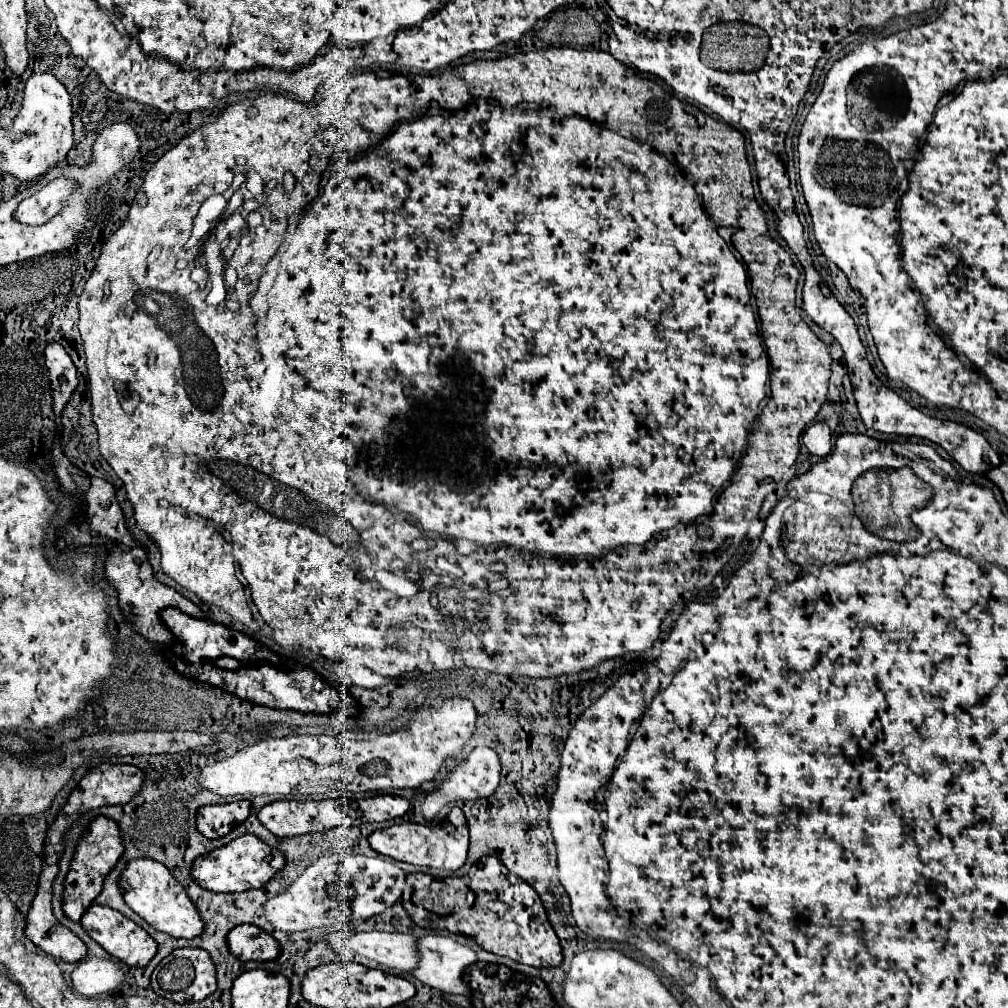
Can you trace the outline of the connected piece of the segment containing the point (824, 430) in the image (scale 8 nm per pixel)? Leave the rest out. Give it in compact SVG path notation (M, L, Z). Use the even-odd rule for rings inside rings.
M814 422L806 432L804 432L804 444L810 450L810 454L824 458L830 454L832 450L832 436L830 436L830 428L826 422Z

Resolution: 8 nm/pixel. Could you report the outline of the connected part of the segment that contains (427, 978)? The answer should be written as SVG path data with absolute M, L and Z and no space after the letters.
M422 936L416 940L416 944L418 944L420 962L416 970L412 970L412 976L416 976L422 984L448 994L464 994L464 996L470 994L470 988L462 982L462 972L478 960L470 948L454 942L450 936Z

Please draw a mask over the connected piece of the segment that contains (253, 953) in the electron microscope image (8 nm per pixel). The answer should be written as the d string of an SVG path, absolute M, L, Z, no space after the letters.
M240 924L228 934L230 954L242 962L274 960L280 954L280 944L254 924Z

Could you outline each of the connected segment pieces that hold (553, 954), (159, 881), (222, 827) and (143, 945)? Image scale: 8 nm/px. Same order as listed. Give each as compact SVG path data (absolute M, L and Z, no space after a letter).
M482 856L470 868L468 884L470 890L476 894L476 900L468 912L438 916L424 910L424 914L420 916L434 924L436 920L442 920L448 932L470 936L486 952L508 956L510 960L516 960L526 966L548 968L558 966L562 962L562 948L556 938L556 932L550 926L546 910L530 884L512 874L496 856Z
M148 858L130 860L124 872L120 874L118 886L124 896L124 902L156 930L176 938L194 938L202 934L204 924L198 916L196 906L190 902L186 890L174 880L174 876L160 862L148 860Z
M230 802L230 804L212 804L202 806L196 814L196 828L206 838L222 838L232 828L242 824L250 814L250 802Z
M92 904L84 912L84 916L80 918L80 924L88 932L88 936L92 940L96 940L110 956L122 960L128 966L146 966L154 958L154 954L156 954L156 942L148 936L148 932L142 930L138 924L134 924L124 914L120 914L118 910L112 910L108 906Z

